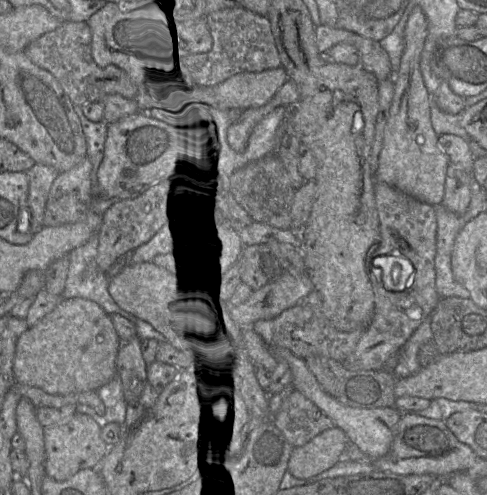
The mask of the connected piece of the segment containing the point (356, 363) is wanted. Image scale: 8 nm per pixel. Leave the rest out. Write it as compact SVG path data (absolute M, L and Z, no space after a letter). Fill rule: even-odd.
M383 182L374 183L378 212L380 242L373 244L365 257L366 268L374 292L374 314L364 329L354 352L342 364L350 370L382 370L384 365L401 349L418 326L432 314L440 296L435 288L435 254L437 222L435 206L421 202ZM398 251L412 263L413 278L401 292L390 292L375 284L372 260L378 255Z

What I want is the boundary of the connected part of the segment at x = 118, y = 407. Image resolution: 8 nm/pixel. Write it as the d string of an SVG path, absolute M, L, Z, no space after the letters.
M116 375L108 384L98 389L97 392L104 404L104 414L99 415L92 407L83 404L76 405L76 413L90 416L101 429L109 423L118 423L124 426L128 404L124 397L119 376Z

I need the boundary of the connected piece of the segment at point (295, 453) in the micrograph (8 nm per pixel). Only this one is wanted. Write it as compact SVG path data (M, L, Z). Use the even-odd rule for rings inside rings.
M331 427L319 433L306 444L293 447L286 471L298 479L306 479L334 466L342 458L348 445L345 433Z

